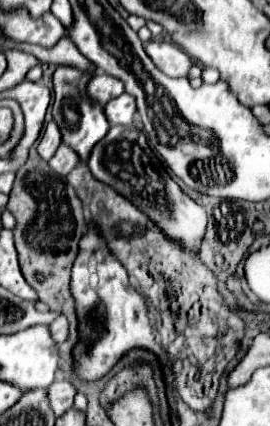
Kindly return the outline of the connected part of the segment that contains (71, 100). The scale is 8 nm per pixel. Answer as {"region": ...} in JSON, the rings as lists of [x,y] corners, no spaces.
{"region":[[[59,66],[53,74],[53,84],[55,84],[53,120],[57,122],[57,126],[61,130],[63,144],[67,144],[79,156],[79,162],[89,160],[93,146],[99,140],[103,140],[109,130],[109,122],[103,114],[103,106],[97,106],[95,102],[89,102],[89,98],[85,98],[85,82],[89,82],[89,78],[91,78],[89,74],[83,74],[71,66]]]}

